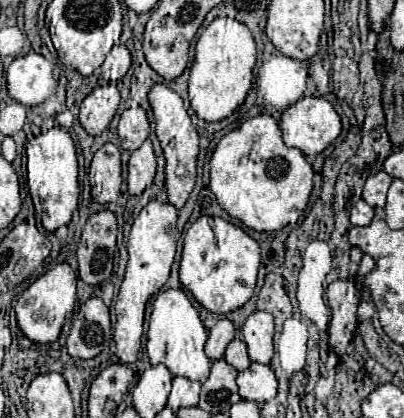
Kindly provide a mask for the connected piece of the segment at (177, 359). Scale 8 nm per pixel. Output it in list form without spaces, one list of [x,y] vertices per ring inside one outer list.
[[[183,290],[159,292],[151,308],[149,330],[147,330],[147,354],[151,364],[165,364],[173,376],[183,376],[203,384],[211,368],[211,360],[203,350],[205,342],[207,342],[207,330],[187,294]]]

